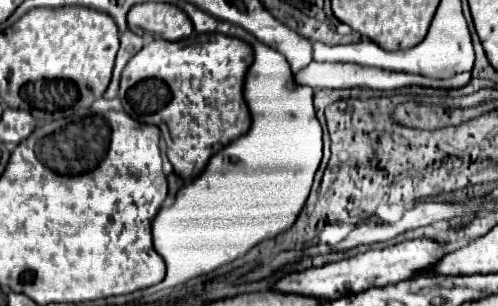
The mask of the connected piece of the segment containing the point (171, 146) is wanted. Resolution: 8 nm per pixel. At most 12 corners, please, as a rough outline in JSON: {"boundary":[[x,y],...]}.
{"boundary":[[154,39],[124,67],[124,111],[198,177],[246,135],[252,47]]}

